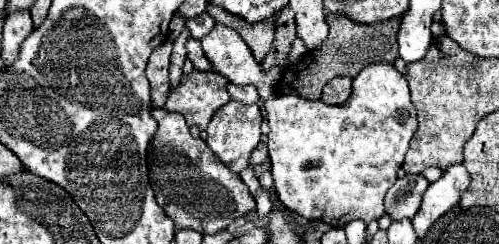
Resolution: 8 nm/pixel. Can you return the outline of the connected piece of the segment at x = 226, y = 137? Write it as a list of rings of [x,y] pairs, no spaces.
[[[230,101],[214,113],[214,117],[208,125],[206,143],[218,155],[218,159],[224,165],[228,165],[232,171],[240,173],[250,163],[250,153],[262,139],[260,123],[262,123],[262,115],[260,115],[258,105],[246,105],[246,103],[240,103],[240,101]]]

